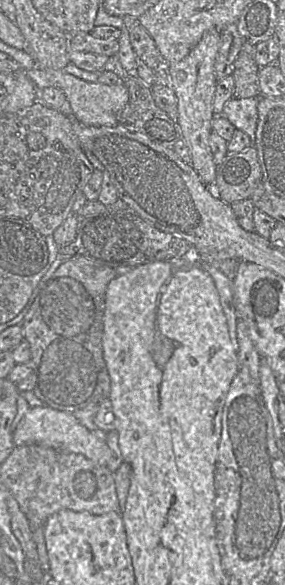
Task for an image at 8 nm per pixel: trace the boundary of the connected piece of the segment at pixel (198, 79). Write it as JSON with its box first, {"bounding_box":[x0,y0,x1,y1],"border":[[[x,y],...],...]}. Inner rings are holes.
{"bounding_box":[167,29,221,187],"border":[[[216,29],[206,31],[199,43],[181,61],[167,64],[172,86],[178,100],[178,119],[183,139],[188,146],[192,158],[191,166],[209,187],[214,186],[217,165],[209,144],[212,122],[215,117],[213,101],[216,90],[215,62],[220,48],[221,32]]]}

